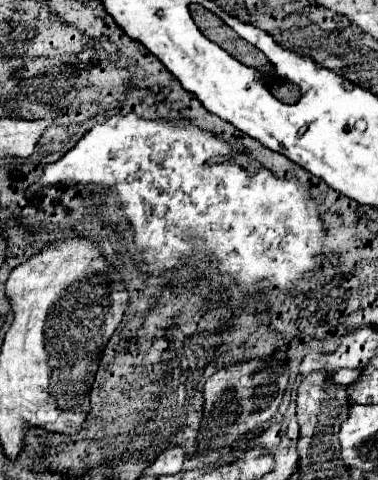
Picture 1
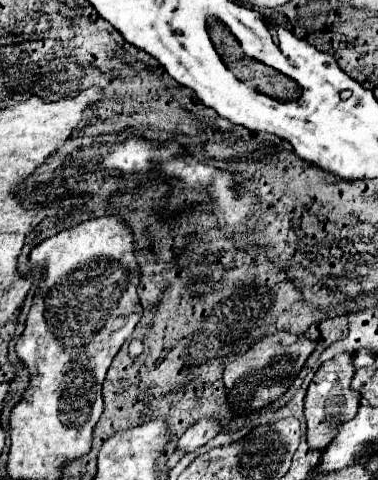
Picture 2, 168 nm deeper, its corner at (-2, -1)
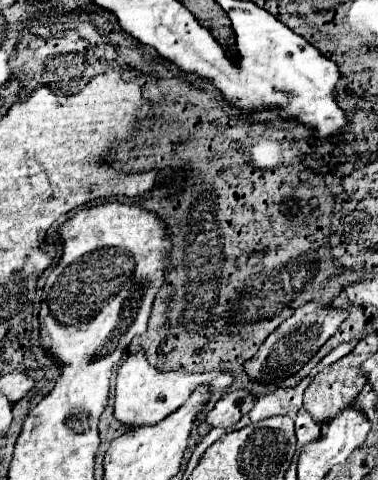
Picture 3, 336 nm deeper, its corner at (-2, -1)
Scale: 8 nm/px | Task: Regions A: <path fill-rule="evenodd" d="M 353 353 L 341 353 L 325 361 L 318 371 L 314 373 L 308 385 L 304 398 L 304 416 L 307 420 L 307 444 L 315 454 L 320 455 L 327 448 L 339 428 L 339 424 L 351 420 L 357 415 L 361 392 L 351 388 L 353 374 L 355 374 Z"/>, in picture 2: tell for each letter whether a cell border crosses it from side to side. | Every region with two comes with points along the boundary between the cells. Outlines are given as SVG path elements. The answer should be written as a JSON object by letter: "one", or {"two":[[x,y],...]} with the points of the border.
{"A":"one"}

